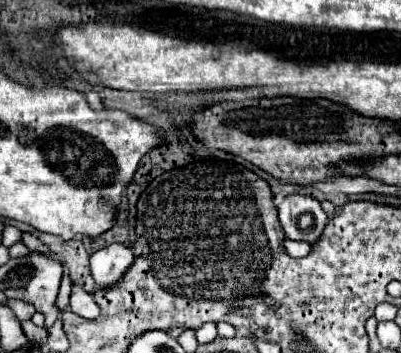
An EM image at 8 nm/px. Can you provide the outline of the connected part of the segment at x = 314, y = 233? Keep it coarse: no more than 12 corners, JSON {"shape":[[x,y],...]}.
{"shape":[[287,195],[279,221],[289,239],[321,237],[327,215],[317,199]]}

